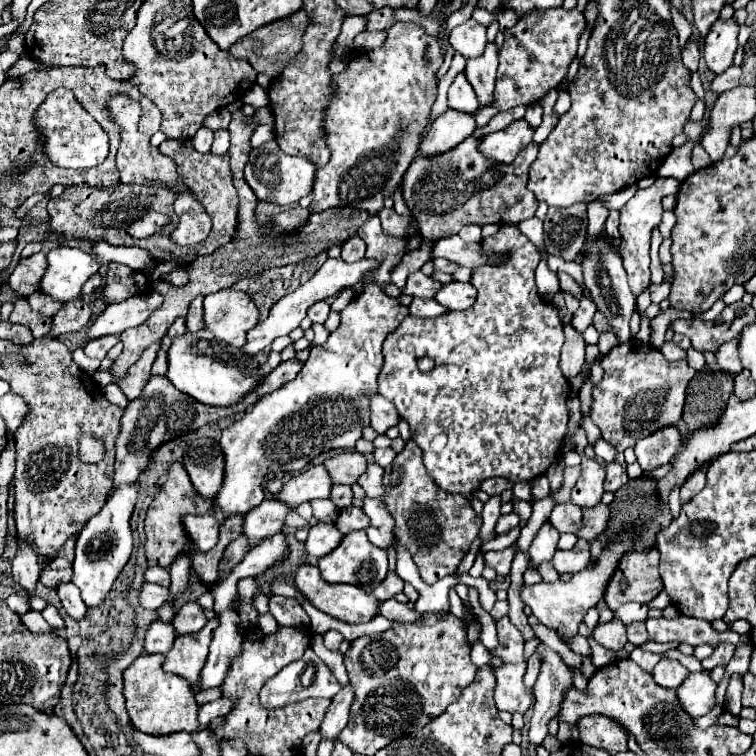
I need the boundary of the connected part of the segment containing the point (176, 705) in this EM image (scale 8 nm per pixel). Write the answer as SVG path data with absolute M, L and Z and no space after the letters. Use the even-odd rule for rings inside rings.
M141 654L123 672L123 696L131 718L131 724L145 734L173 734L173 732L195 732L197 730L197 702L195 692L187 680L163 672L163 654Z

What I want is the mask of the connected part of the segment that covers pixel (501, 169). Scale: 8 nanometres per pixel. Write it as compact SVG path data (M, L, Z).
M467 138L461 142L453 152L447 152L445 156L433 156L433 160L413 160L409 170L403 176L403 198L413 214L413 218L419 224L421 236L425 240L437 240L443 236L457 234L465 224L519 224L521 220L527 220L537 210L537 198L533 192L529 192L527 186L527 172L533 160L537 158L539 146L527 146L519 156L513 160L513 164L493 164L493 160L485 160L483 156L477 156L477 144L479 140Z

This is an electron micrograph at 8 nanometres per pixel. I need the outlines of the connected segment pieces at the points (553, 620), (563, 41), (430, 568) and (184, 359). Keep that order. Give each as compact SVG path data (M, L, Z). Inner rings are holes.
M625 532L625 534L619 534L619 538L611 544L607 544L607 548L603 550L599 562L595 562L593 566L573 574L573 578L569 582L553 582L553 584L547 584L547 582L539 582L539 584L523 584L521 590L519 590L519 596L521 600L525 602L525 606L531 608L533 616L549 626L549 628L555 628L561 638L569 638L573 634L577 634L577 626L583 622L583 616L585 612L591 608L591 606L597 606L597 602L603 598L603 592L605 592L605 586L611 578L611 574L615 572L617 568L617 562L619 558L629 552L633 546L633 534L631 532Z
M549 8L549 10L531 10L519 22L505 30L505 42L499 52L497 84L493 92L491 106L499 110L511 110L515 106L531 106L545 92L557 88L557 84L567 74L571 60L577 54L577 40L585 26L585 16L577 10Z
M407 440L405 448L383 472L385 496L381 498L391 518L395 520L393 536L397 544L403 544L413 556L423 582L435 584L439 578L453 574L459 562L469 552L475 536L481 528L481 516L471 508L469 498L461 494L449 494L441 490L427 474L421 450L413 440ZM427 518L431 528L427 530Z
M199 330L195 334L187 332L185 336L175 336L167 352L167 378L183 394L195 398L201 404L209 406L229 406L235 404L243 394L247 394L265 374L269 366L261 364L253 356L245 356L239 348L219 342L209 330Z

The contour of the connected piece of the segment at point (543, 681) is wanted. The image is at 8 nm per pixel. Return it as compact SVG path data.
M539 644L537 652L541 654L541 670L533 686L535 708L529 728L531 744L543 742L547 736L547 722L557 716L561 696L565 694L565 688L571 686L571 668L563 664L561 656L545 644Z

